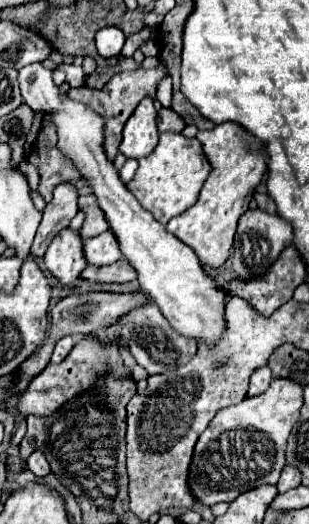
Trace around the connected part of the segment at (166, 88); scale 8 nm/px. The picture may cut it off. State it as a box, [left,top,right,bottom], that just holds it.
[156,75,172,107]

